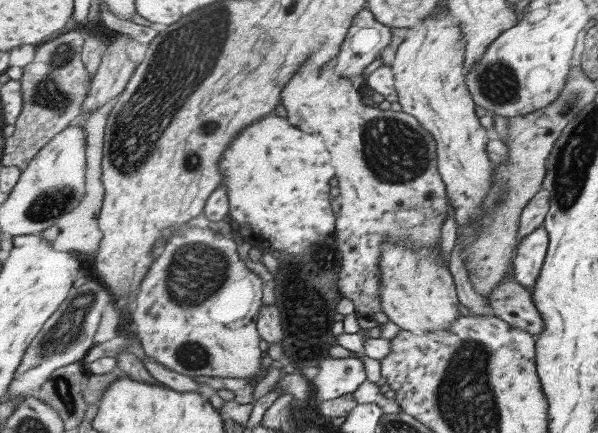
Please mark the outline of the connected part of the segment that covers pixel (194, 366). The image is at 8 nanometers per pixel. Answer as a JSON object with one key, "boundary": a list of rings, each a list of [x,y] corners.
{"boundary":[[[188,223],[175,227],[168,234],[168,237],[165,237],[165,246],[163,246],[161,254],[150,264],[140,284],[139,293],[134,300],[136,308],[131,316],[131,320],[133,320],[133,324],[137,325],[135,337],[139,338],[145,354],[155,362],[163,364],[167,368],[167,371],[181,373],[188,377],[218,376],[231,379],[249,379],[259,375],[263,351],[259,347],[261,346],[260,340],[262,338],[258,333],[256,320],[259,316],[261,305],[263,305],[263,289],[261,288],[263,282],[259,278],[259,275],[255,275],[245,265],[245,261],[239,259],[237,248],[238,244],[233,239],[225,238],[225,236],[213,231],[210,227],[201,228],[199,226],[190,226]]]}

